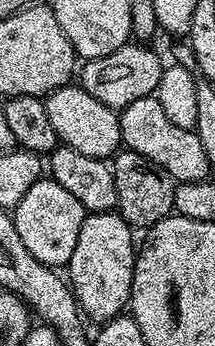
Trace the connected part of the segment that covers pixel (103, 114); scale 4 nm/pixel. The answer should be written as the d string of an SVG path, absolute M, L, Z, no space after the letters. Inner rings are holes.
M79 84L60 86L55 92L45 95L47 117L57 133L58 143L83 152L83 156L95 156L106 160L112 159L122 149L121 119L118 111L101 103L85 91Z

